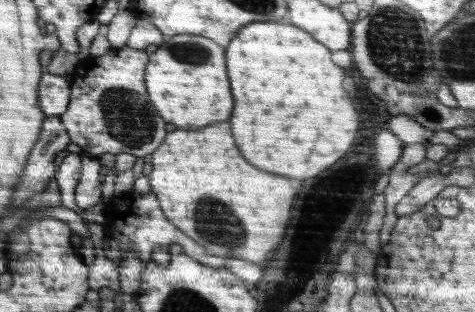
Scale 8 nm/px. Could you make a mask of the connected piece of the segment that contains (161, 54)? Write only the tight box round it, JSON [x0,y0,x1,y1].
[148,34,234,130]

